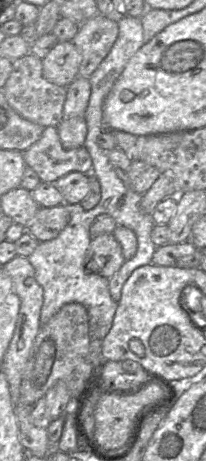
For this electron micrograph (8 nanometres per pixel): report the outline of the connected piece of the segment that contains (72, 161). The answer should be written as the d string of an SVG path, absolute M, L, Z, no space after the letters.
M54 126L45 127L40 139L22 154L26 166L38 174L41 182L54 183L71 172L92 171L92 158L85 146L64 148Z

